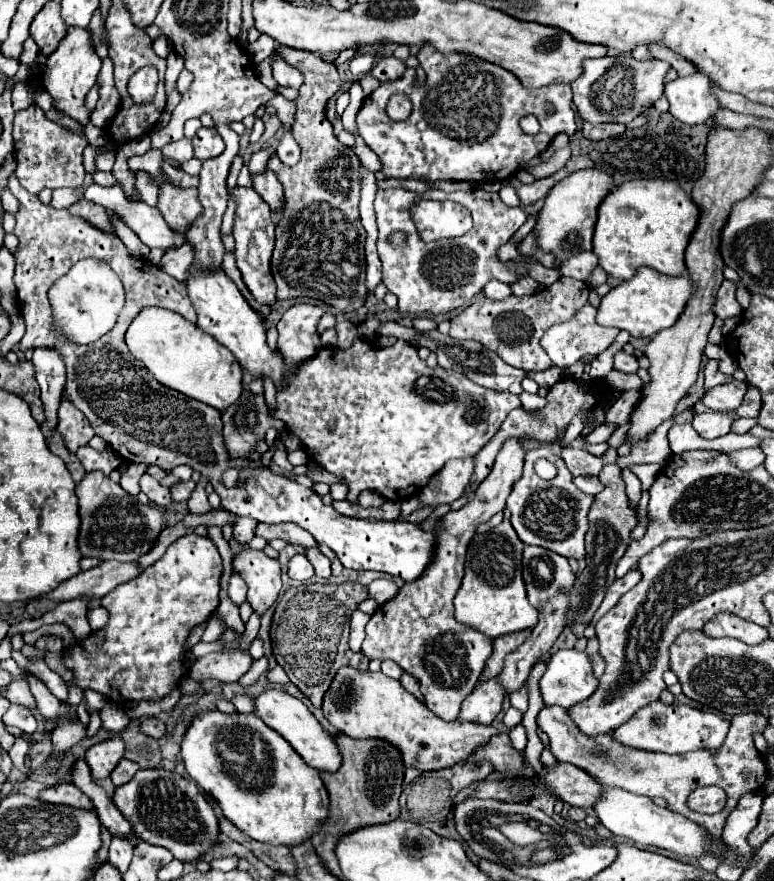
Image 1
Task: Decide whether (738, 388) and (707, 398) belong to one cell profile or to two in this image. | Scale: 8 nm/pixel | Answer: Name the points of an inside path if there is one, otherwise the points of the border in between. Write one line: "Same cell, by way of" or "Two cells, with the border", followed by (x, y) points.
Same cell, by way of (724, 395)

